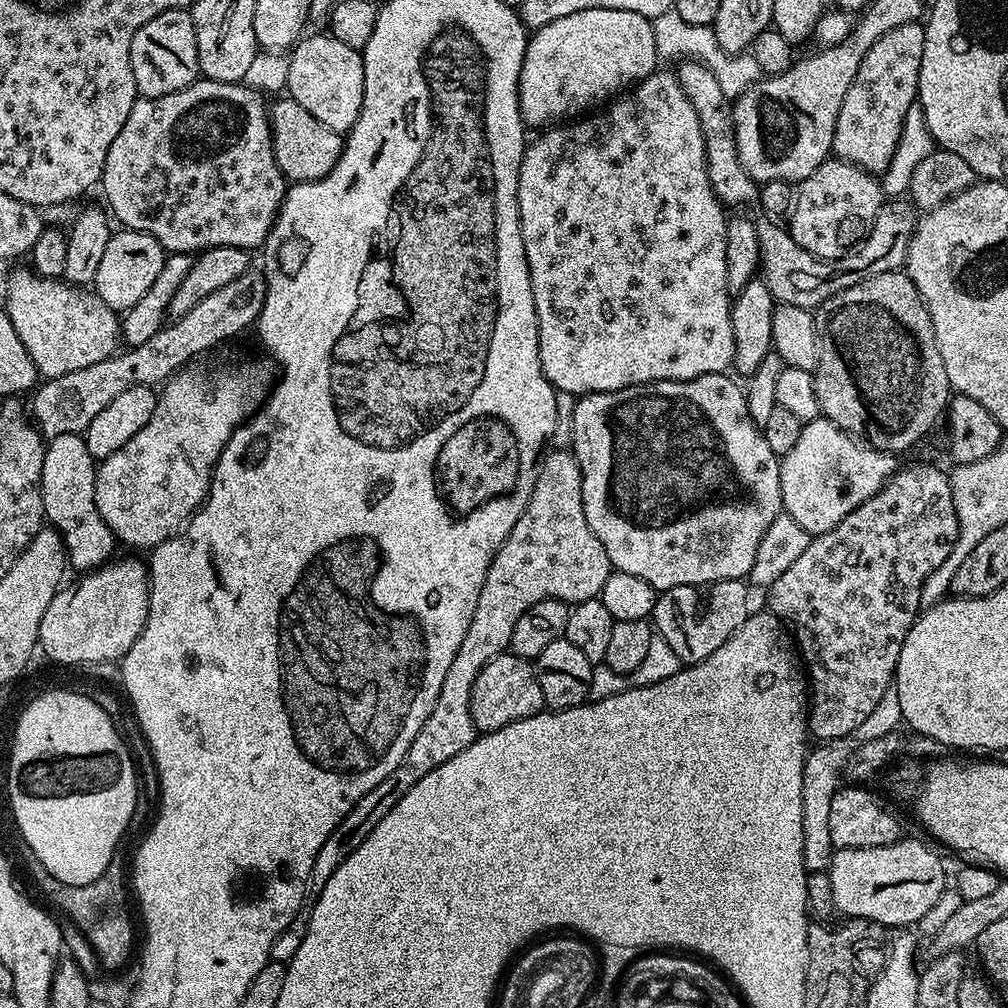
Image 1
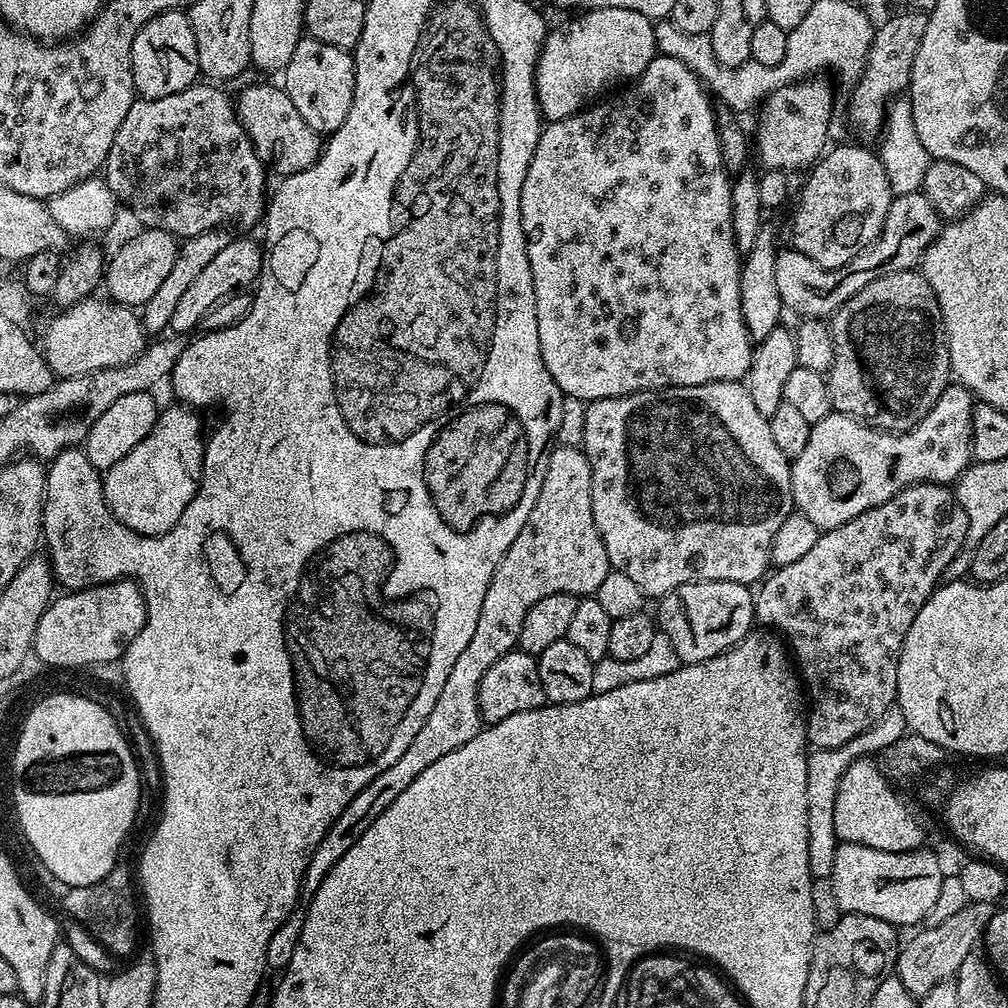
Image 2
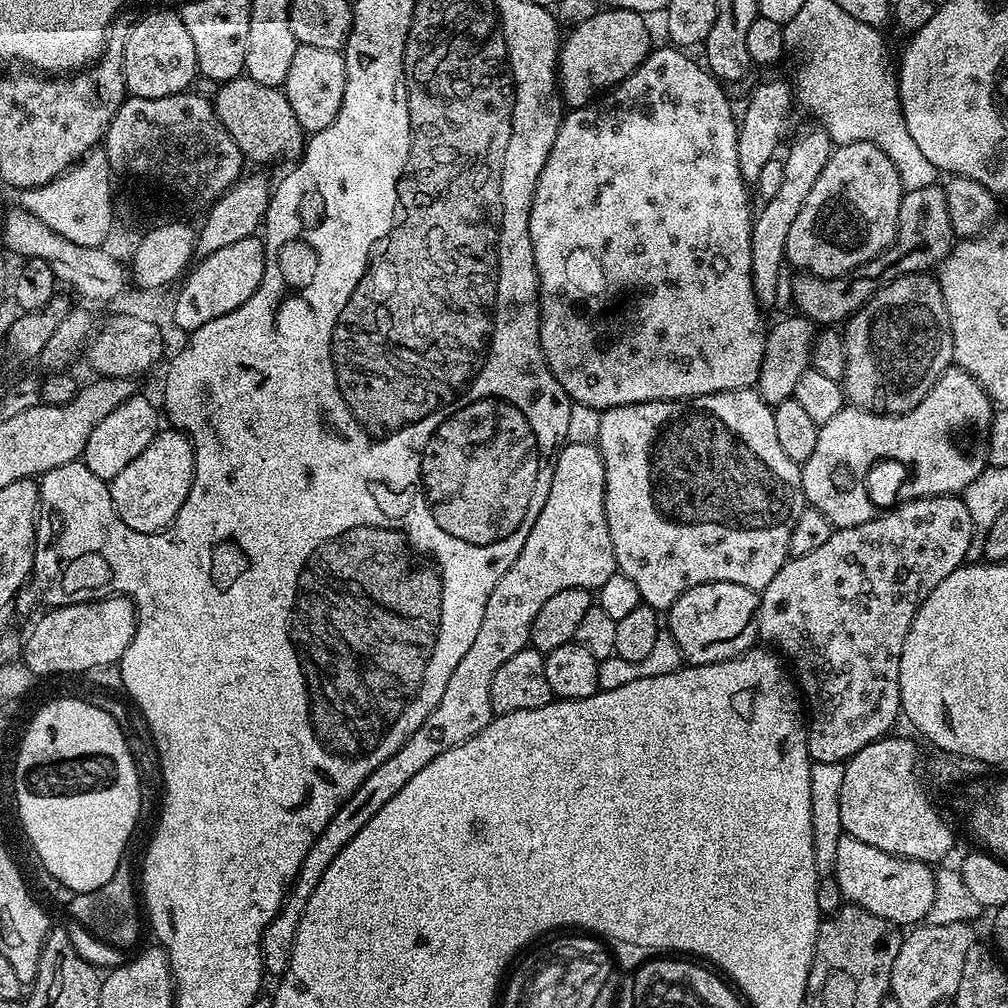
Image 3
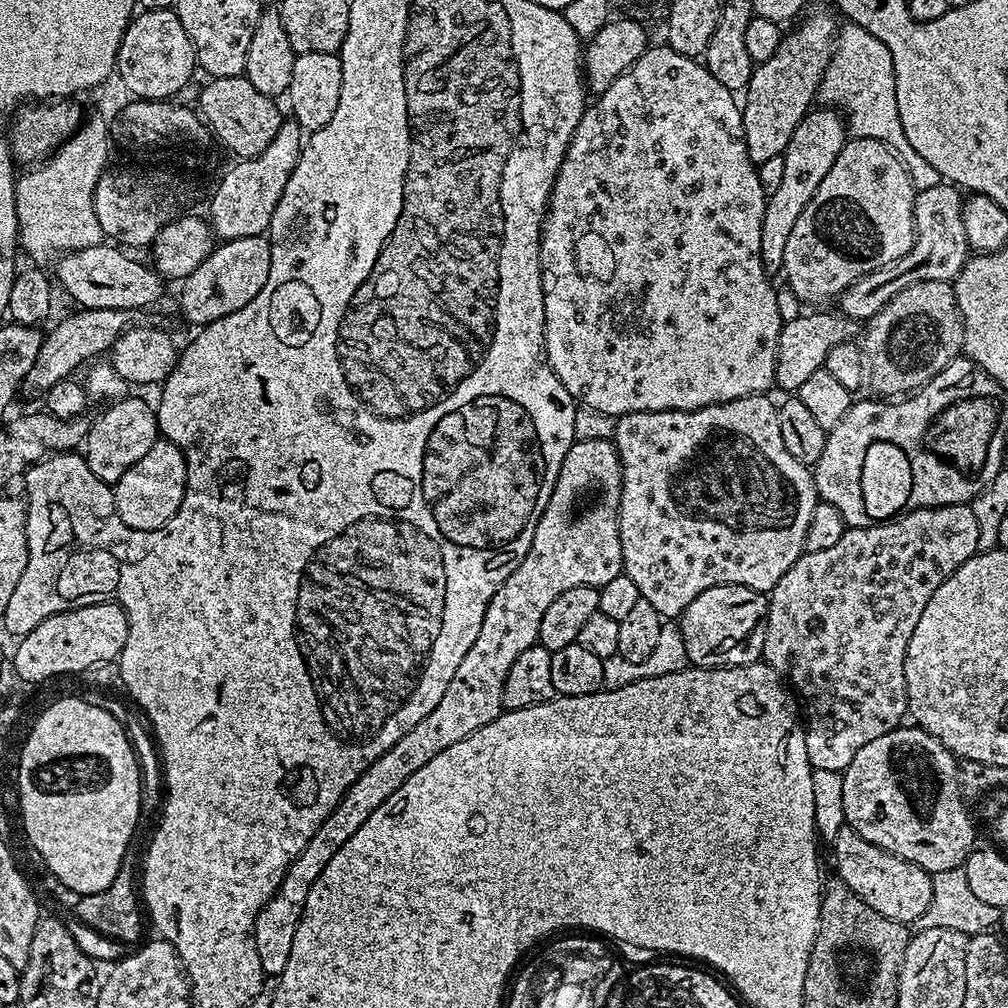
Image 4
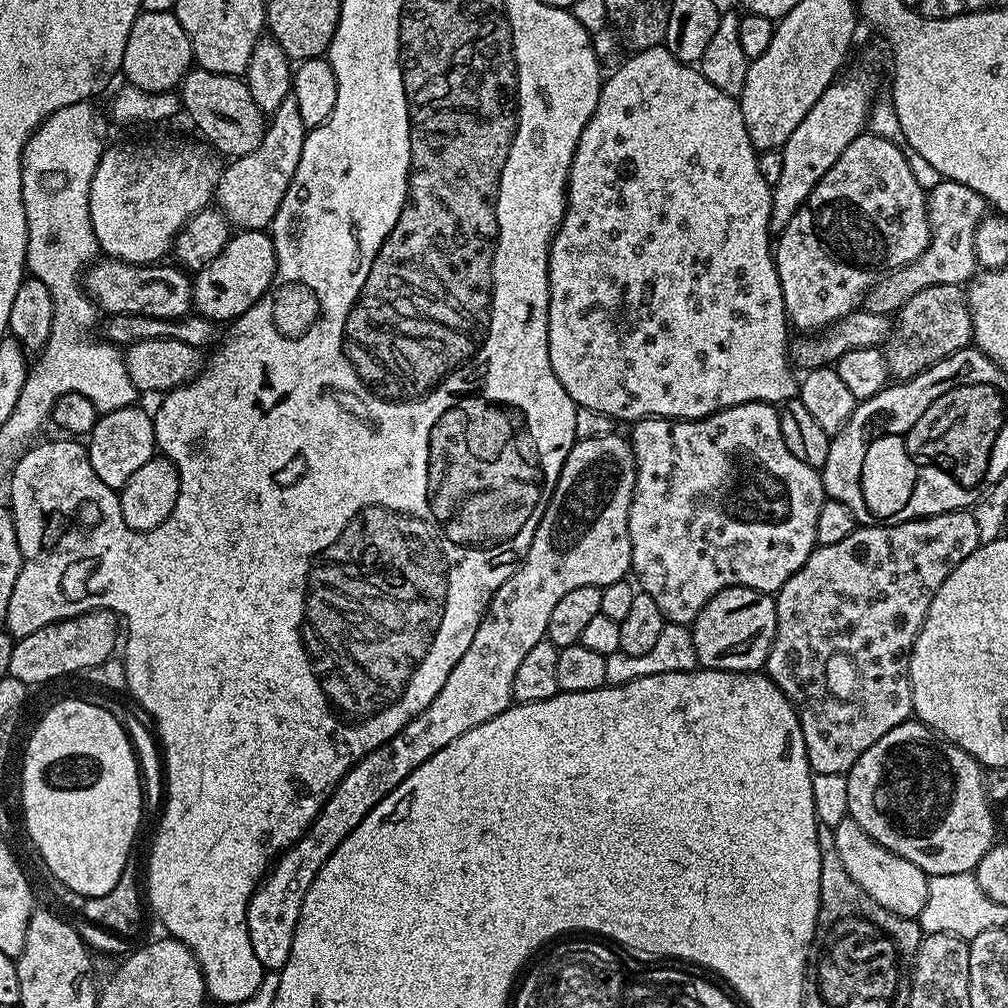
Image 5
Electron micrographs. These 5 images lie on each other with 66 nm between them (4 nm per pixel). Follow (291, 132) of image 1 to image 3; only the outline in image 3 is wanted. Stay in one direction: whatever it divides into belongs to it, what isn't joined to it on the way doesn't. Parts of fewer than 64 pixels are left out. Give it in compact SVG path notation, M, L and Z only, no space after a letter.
M247 74L225 80L217 88L220 89L214 95L216 117L226 126L230 138L234 138L245 161L268 164L283 156L296 158L303 153L306 133L298 118L294 118L294 110L290 110L290 102L280 88L262 86L262 82L254 82Z

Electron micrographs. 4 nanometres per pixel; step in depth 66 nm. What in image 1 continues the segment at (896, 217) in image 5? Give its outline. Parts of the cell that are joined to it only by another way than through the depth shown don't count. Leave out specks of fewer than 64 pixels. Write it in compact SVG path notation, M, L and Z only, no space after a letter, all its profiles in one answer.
M839 158L823 160L806 179L799 181L796 203L790 213L794 242L820 260L847 256L872 232L878 210L886 202L881 181L873 173Z

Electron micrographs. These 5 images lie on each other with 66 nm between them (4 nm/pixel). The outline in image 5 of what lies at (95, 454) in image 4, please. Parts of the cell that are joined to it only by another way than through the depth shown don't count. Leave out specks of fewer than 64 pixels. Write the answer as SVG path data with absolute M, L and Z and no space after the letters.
M140 406L119 408L103 413L93 426L86 440L88 461L94 466L94 474L101 485L113 490L123 488L130 474L135 474L157 455L156 425L153 417L148 416Z

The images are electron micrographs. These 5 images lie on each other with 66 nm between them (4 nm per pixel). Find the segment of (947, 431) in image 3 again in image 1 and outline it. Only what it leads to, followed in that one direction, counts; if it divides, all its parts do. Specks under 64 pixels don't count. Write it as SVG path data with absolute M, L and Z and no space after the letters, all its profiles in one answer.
M817 418L807 421L790 454L779 457L783 511L802 530L819 534L834 530L846 514L858 510L898 471L897 457L857 442L834 422Z

